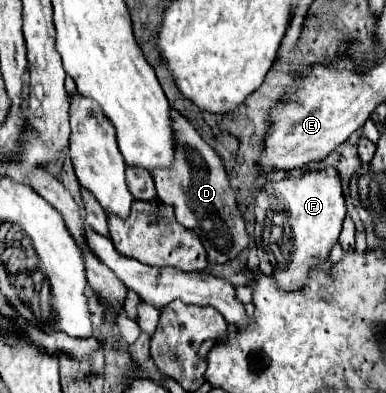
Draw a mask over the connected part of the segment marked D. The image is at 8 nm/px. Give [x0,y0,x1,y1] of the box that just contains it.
[153,110,249,264]

